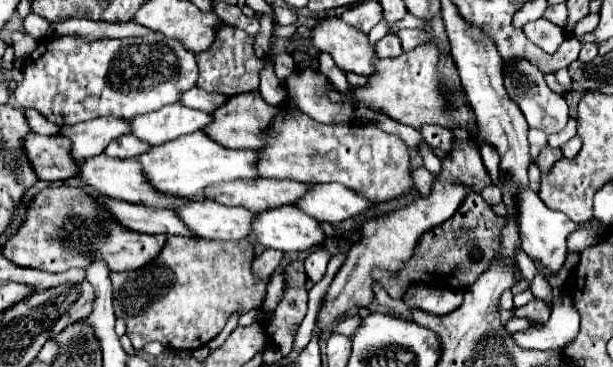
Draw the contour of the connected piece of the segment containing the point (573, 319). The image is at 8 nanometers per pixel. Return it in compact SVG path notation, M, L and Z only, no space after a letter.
M563 268L557 276L551 276L549 284L553 286L553 308L551 318L543 326L529 328L525 332L517 332L513 338L521 348L535 350L563 350L569 346L581 324L581 316L575 310L572 298L565 291L569 270Z

